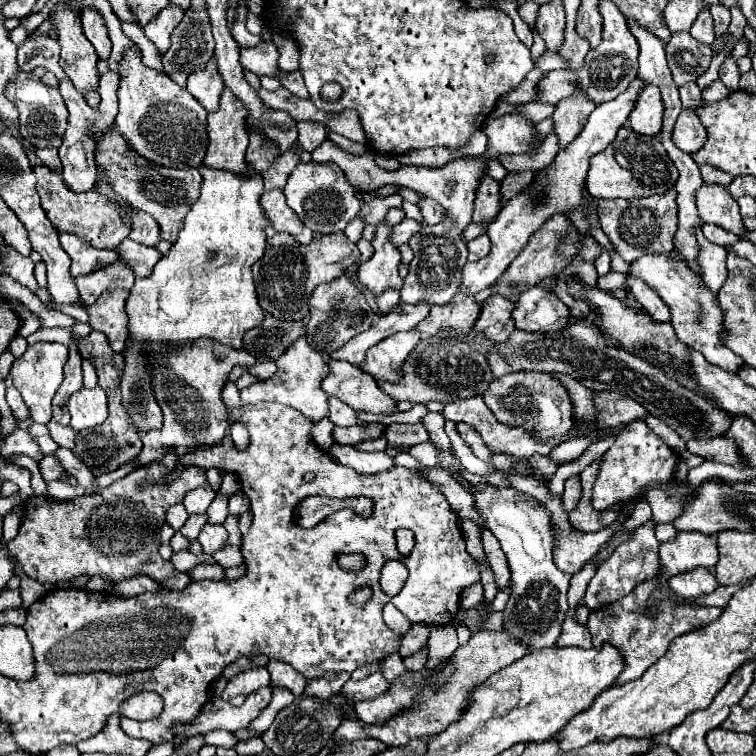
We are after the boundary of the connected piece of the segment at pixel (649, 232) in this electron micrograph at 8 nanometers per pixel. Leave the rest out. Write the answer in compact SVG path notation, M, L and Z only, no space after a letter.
M676 190L648 198L598 200L598 220L616 252L626 262L632 262L644 254L672 252L672 238L676 234Z

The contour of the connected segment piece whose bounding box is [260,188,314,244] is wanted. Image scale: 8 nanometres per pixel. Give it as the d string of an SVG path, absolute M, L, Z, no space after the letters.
M280 188L274 190L266 190L260 198L260 204L264 206L264 212L268 214L268 220L272 222L272 226L278 232L288 232L292 234L300 244L310 244L314 234L312 230L308 230L300 218L296 216L296 212L286 204L284 192Z

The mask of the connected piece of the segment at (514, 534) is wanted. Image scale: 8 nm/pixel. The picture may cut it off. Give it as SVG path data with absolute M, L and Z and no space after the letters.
M470 484L470 494L482 526L498 538L512 572L512 594L504 608L504 630L508 630L516 640L528 644L530 650L554 646L568 610L566 592L570 574L558 570L552 560L554 546L550 536L550 512L542 510L532 496L514 488Z

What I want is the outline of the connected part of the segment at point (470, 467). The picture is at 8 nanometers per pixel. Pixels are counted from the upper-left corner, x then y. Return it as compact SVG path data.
M446 422L446 434L450 436L454 454L460 458L462 466L464 466L468 472L478 474L478 476L488 476L488 474L500 472L500 470L496 470L490 462L484 462L484 460L480 460L480 458L476 458L476 456L472 454L472 450L470 450L470 448L464 444L464 440L458 436L454 422Z

